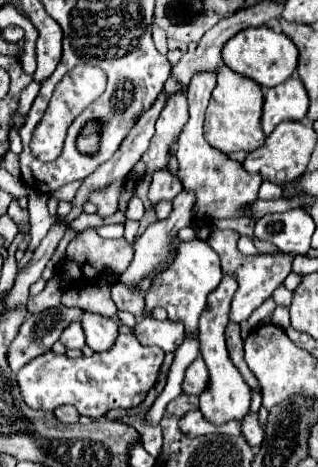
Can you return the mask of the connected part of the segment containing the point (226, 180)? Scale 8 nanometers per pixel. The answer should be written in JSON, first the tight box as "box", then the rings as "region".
{"box":[177,69,261,221],"region":[[[215,69],[195,73],[189,81],[189,121],[185,123],[179,141],[177,141],[177,159],[179,159],[179,177],[183,181],[185,189],[195,191],[197,203],[195,203],[195,219],[197,221],[213,221],[213,219],[225,219],[225,217],[241,217],[241,205],[255,201],[257,191],[261,185],[261,175],[247,173],[239,161],[229,159],[215,147],[211,147],[203,137],[203,115],[207,109],[207,103],[211,99],[211,91],[215,87]]]}

